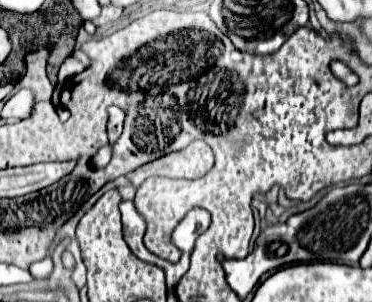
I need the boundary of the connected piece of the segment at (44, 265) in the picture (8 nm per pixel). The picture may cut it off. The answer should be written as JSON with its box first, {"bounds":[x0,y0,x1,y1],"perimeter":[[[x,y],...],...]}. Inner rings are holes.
{"bounds":[29,258,53,278],"perimeter":[[[43,258],[43,260],[35,262],[33,266],[29,266],[29,272],[31,272],[35,278],[43,278],[43,276],[47,276],[47,274],[51,272],[51,268],[53,268],[51,260],[49,260],[49,258]]]}

